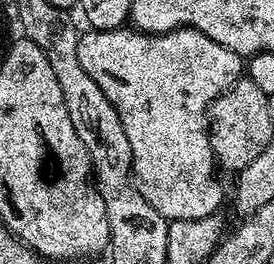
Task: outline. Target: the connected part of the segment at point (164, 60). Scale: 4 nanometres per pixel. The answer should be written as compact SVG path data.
M122 26L106 32L85 30L80 33L80 37L79 62L83 62L83 70L87 70L87 74L91 74L91 78L95 78L99 90L103 90L103 94L107 94L111 106L115 106L115 110L119 114L119 122L123 122L123 130L127 130L127 142L131 142L131 154L133 155L133 182L137 185L139 194L143 194L143 198L147 198L147 202L151 202L151 206L155 206L155 210L159 210L159 214L163 214L163 218L168 221L194 220L195 218L207 218L214 215L218 211L217 207L221 204L221 184L217 181L216 174L213 173L215 157L209 145L207 113L213 100L223 95L242 75L242 57L237 56L231 50L227 50L227 46L219 46L219 42L207 38L207 34L194 28L173 28L169 32L154 34L138 32L132 26Z

